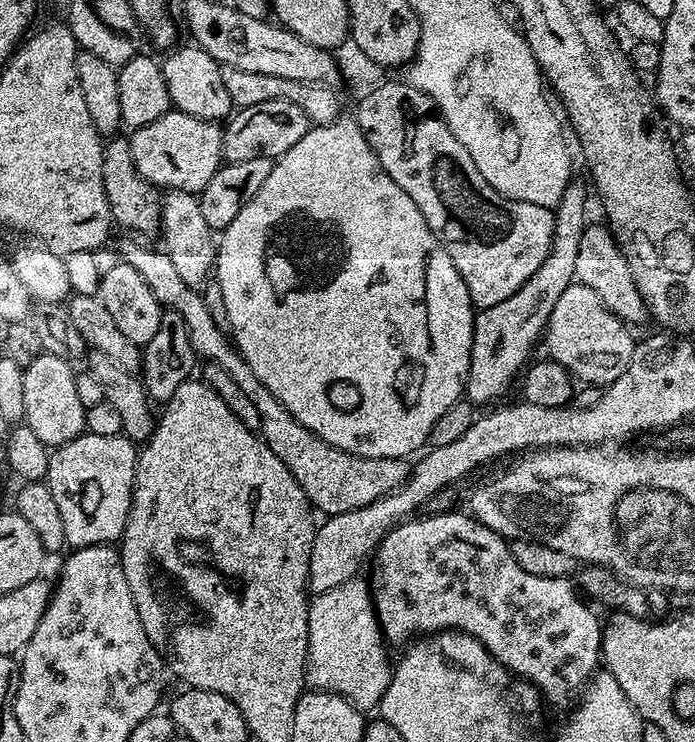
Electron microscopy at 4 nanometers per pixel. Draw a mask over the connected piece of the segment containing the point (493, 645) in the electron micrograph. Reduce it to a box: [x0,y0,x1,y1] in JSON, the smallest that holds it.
[374,510,602,705]

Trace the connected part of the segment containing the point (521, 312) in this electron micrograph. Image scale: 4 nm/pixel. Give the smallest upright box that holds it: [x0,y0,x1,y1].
[465,180,588,405]

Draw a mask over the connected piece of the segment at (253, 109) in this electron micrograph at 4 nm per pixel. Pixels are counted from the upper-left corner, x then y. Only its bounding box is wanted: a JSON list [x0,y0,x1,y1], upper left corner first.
[222,100,310,163]

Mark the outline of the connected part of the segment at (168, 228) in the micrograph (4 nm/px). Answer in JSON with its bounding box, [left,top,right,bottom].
[159,191,218,289]

